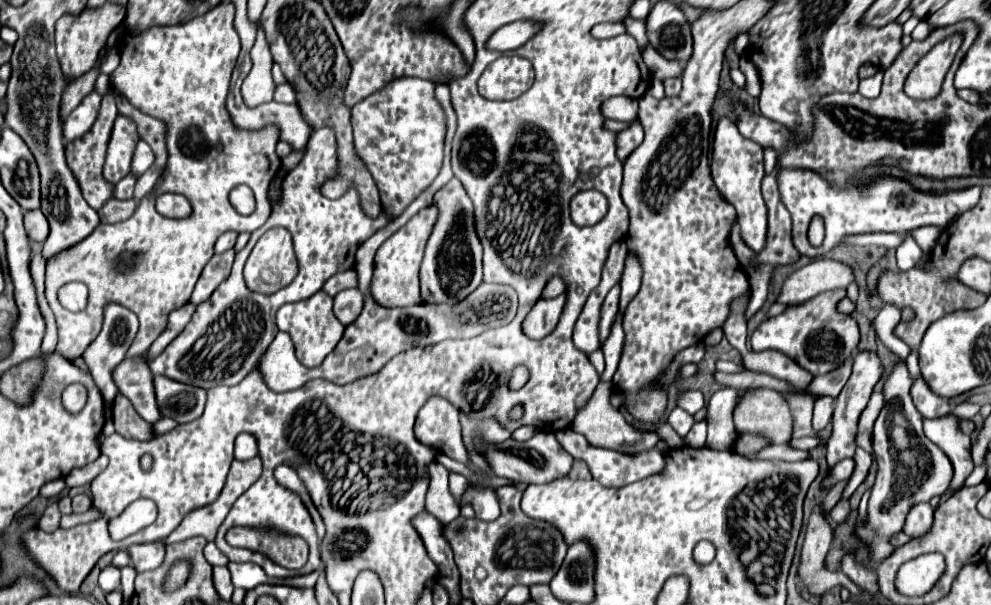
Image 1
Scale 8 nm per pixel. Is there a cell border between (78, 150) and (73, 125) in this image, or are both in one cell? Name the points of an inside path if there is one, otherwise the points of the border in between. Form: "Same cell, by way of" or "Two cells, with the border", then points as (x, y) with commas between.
Two cells, with the border (65, 143), (79, 140), (92, 129), (94, 122), (98, 119), (102, 96)

